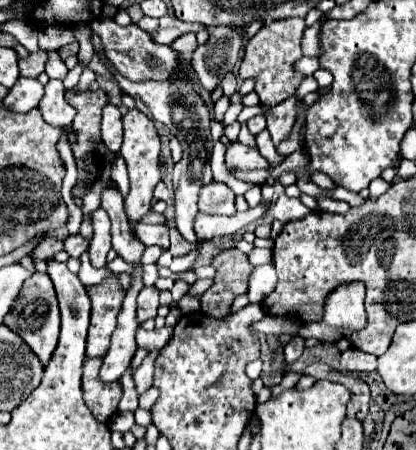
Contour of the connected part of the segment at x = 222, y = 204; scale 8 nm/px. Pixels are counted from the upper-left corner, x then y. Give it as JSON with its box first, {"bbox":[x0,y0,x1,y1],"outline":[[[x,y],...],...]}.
{"bbox":[199,182,235,214],"outline":[[[209,182],[199,196],[199,210],[205,214],[235,214],[235,194],[225,182]]]}

